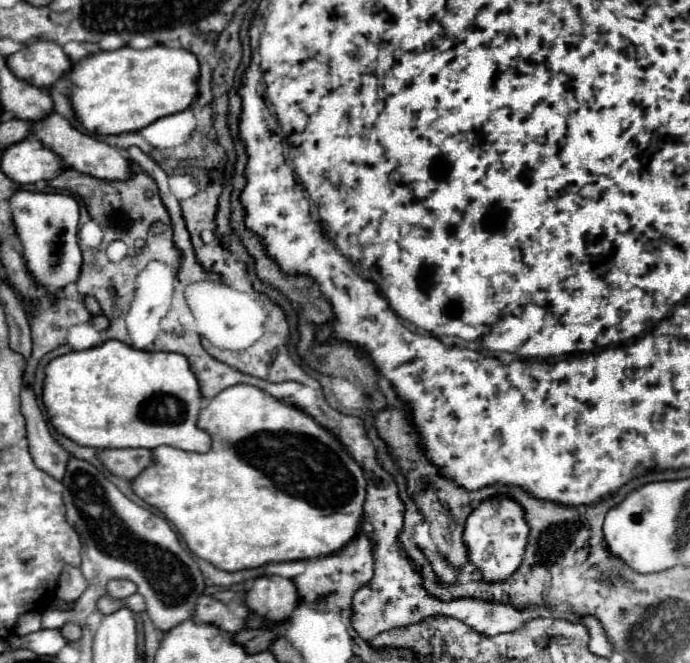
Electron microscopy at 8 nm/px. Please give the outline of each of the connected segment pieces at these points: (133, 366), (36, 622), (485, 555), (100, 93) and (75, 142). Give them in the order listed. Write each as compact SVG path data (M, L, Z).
M104 341L86 351L70 351L48 363L42 401L56 431L78 445L96 449L156 449L170 445L198 453L206 453L212 447L212 437L204 429L198 429L198 411L204 405L200 383L190 369L190 361L180 353L140 351L122 341Z
M26 613L24 617L20 617L20 621L16 623L14 633L16 635L28 635L34 631L42 629L42 621L40 621L40 613Z
M504 495L502 499L488 497L474 507L466 521L464 543L468 547L468 557L478 567L480 575L486 581L502 581L504 577L510 577L522 563L528 535L530 527L524 517L524 507L512 497Z
M126 45L116 51L98 51L86 57L84 61L76 63L66 77L74 83L70 101L80 123L90 133L118 135L126 131L140 131L166 115L174 115L188 109L192 101L198 97L198 75L200 75L198 59L186 49L174 49L166 45L132 49Z
M52 113L50 117L38 121L34 125L34 135L46 147L50 147L54 153L58 153L62 157L64 165L70 169L76 169L80 173L86 173L86 175L92 175L92 177L98 177L104 181L126 181L132 177L132 169L130 169L132 163L124 153L120 153L116 147L110 147L110 145L90 137L88 133L78 131L68 119L64 119L58 113Z

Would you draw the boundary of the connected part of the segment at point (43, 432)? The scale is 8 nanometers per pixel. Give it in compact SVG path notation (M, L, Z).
M22 387L20 399L22 399L22 415L26 419L30 453L36 465L48 475L52 475L54 479L62 479L66 473L66 463L70 453L60 443L56 443L54 437L50 435L48 423L36 403L36 395L32 387Z

